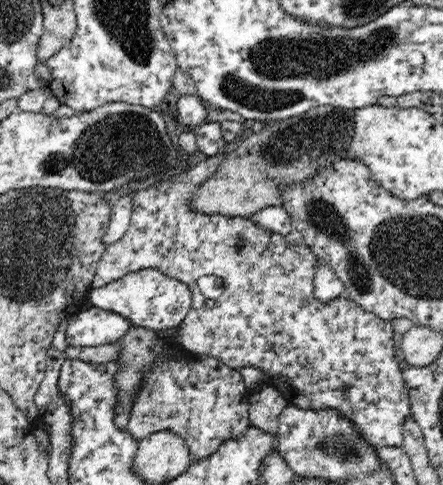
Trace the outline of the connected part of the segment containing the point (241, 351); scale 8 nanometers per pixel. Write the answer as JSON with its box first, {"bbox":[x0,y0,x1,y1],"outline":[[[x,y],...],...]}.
{"bbox":[93,153,411,448],"outline":[[[218,153],[185,169],[161,184],[134,193],[130,227],[122,239],[106,247],[99,259],[93,287],[104,287],[123,275],[158,269],[191,289],[192,307],[177,326],[174,341],[185,351],[209,355],[228,367],[262,368],[264,377],[280,391],[289,405],[308,410],[332,409],[348,418],[372,448],[403,447],[404,421],[411,416],[410,393],[402,377],[404,369],[394,348],[390,321],[364,311],[343,295],[322,303],[313,294],[313,277],[318,261],[305,244],[286,243],[284,235],[266,231],[242,216],[206,215],[189,206],[189,197],[216,171],[226,154]]]}

